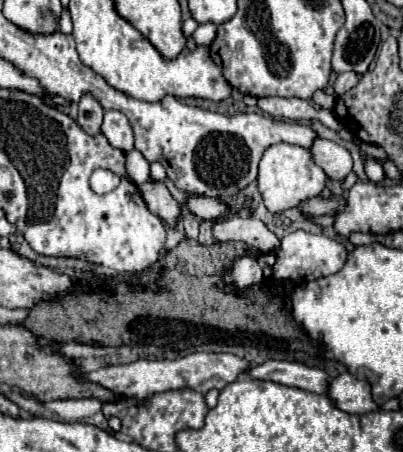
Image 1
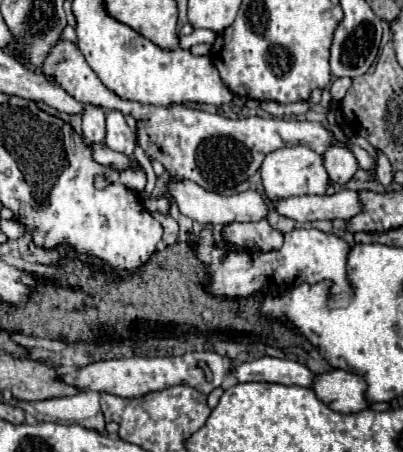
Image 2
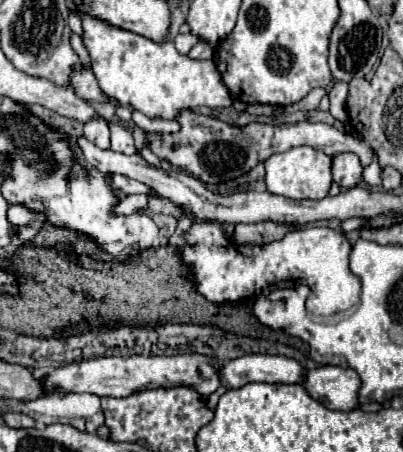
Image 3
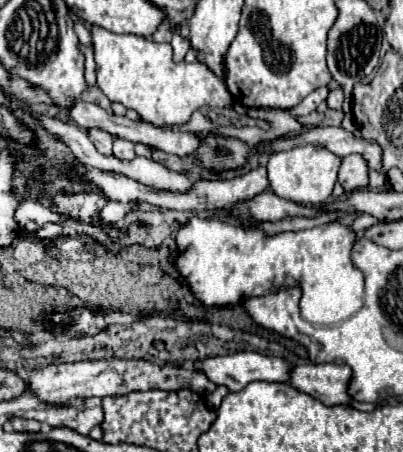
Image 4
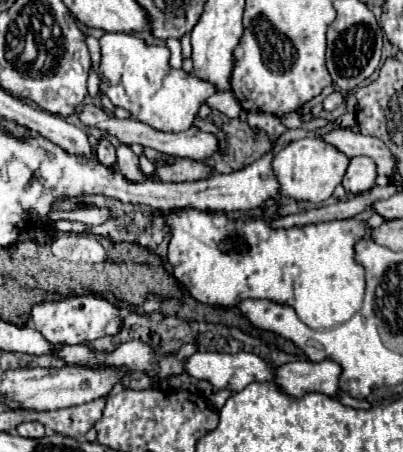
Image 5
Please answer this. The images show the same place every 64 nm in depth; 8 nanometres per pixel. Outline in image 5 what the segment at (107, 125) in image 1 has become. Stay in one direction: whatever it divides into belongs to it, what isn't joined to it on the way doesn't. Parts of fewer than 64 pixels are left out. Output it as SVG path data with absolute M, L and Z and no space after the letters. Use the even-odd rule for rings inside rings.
M122 144L120 148L116 148L116 156L118 156L118 172L132 184L136 182L146 182L148 178L144 176L144 172L140 170L140 162L138 156L130 150L130 146Z

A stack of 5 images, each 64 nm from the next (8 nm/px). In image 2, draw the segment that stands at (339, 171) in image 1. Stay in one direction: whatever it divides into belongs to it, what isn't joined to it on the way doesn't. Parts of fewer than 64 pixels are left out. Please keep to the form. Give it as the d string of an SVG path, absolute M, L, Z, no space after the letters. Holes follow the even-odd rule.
M328 148L328 152L324 154L324 166L328 168L330 180L340 186L346 186L358 170L354 154L346 148Z

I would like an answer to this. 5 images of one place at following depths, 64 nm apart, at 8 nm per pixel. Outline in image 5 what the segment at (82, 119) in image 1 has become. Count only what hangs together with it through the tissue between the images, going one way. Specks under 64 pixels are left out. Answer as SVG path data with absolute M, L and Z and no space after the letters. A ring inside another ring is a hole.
M100 140L96 152L98 152L98 160L100 160L100 164L106 166L108 170L114 170L114 172L116 172L116 148L114 148L110 142Z

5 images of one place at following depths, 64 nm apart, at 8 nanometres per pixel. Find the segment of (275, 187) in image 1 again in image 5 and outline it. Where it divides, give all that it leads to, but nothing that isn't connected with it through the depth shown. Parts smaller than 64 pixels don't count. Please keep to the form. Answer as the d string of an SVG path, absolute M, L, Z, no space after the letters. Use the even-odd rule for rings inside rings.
M308 136L296 142L290 142L286 148L282 148L274 160L272 168L280 182L280 194L294 200L310 200L310 202L324 202L332 196L334 188L342 182L346 170L348 170L350 158L342 154L332 144L324 142L318 136Z

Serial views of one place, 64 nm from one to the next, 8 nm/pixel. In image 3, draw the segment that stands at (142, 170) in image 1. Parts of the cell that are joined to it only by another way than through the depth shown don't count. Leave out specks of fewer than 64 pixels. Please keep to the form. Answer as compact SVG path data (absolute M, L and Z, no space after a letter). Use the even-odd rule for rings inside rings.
M112 174L112 176L108 176L108 184L110 184L110 188L112 188L112 194L118 198L118 200L124 200L126 196L130 196L130 194L146 194L146 196L154 196L154 198L158 198L154 192L152 192L152 188L148 188L146 184L140 184L140 182L136 182L136 180L128 180L126 176L120 176L120 174Z

